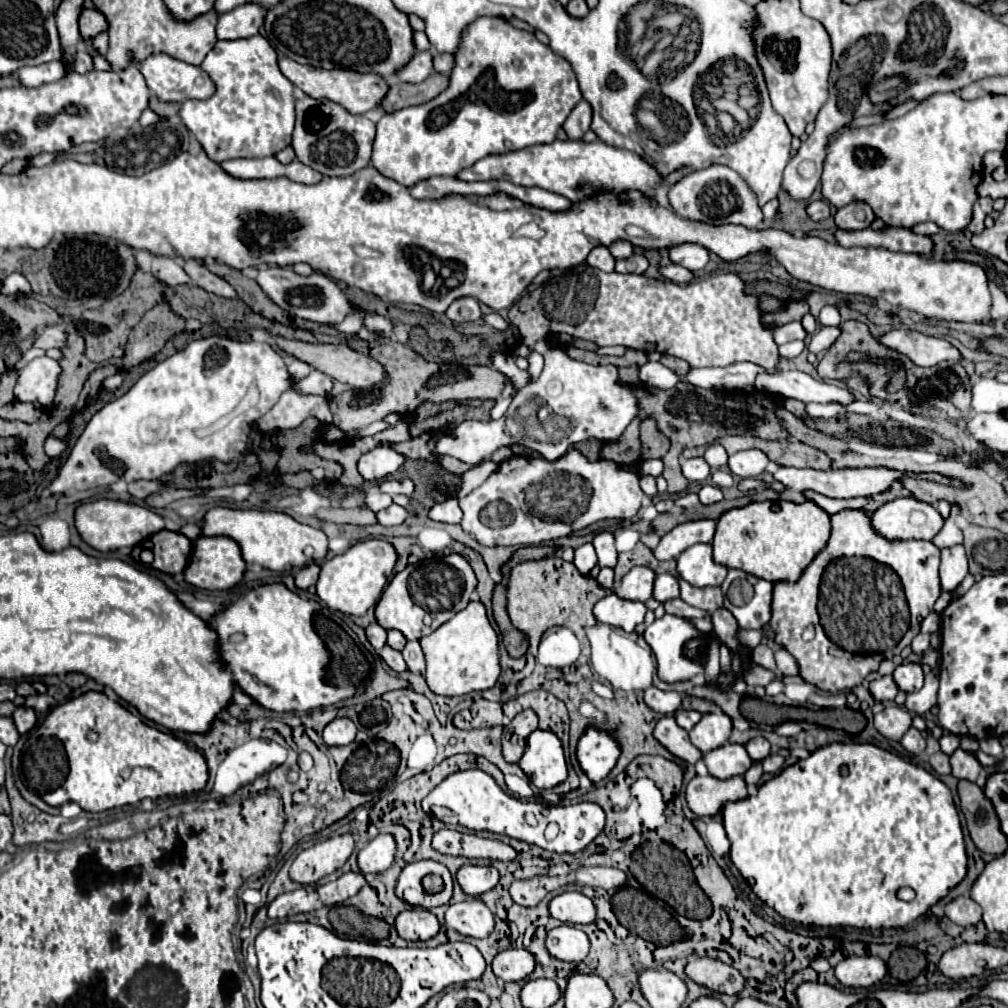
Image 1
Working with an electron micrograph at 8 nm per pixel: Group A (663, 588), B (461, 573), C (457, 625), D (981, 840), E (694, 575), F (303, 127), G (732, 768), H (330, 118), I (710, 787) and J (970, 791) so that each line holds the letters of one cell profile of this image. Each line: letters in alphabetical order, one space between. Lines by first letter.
A
B
C
D J
E
F H
G
I

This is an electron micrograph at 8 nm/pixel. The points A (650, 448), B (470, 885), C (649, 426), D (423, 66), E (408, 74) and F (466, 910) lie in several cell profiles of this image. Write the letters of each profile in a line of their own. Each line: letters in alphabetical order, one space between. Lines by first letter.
A C
B
D E
F

